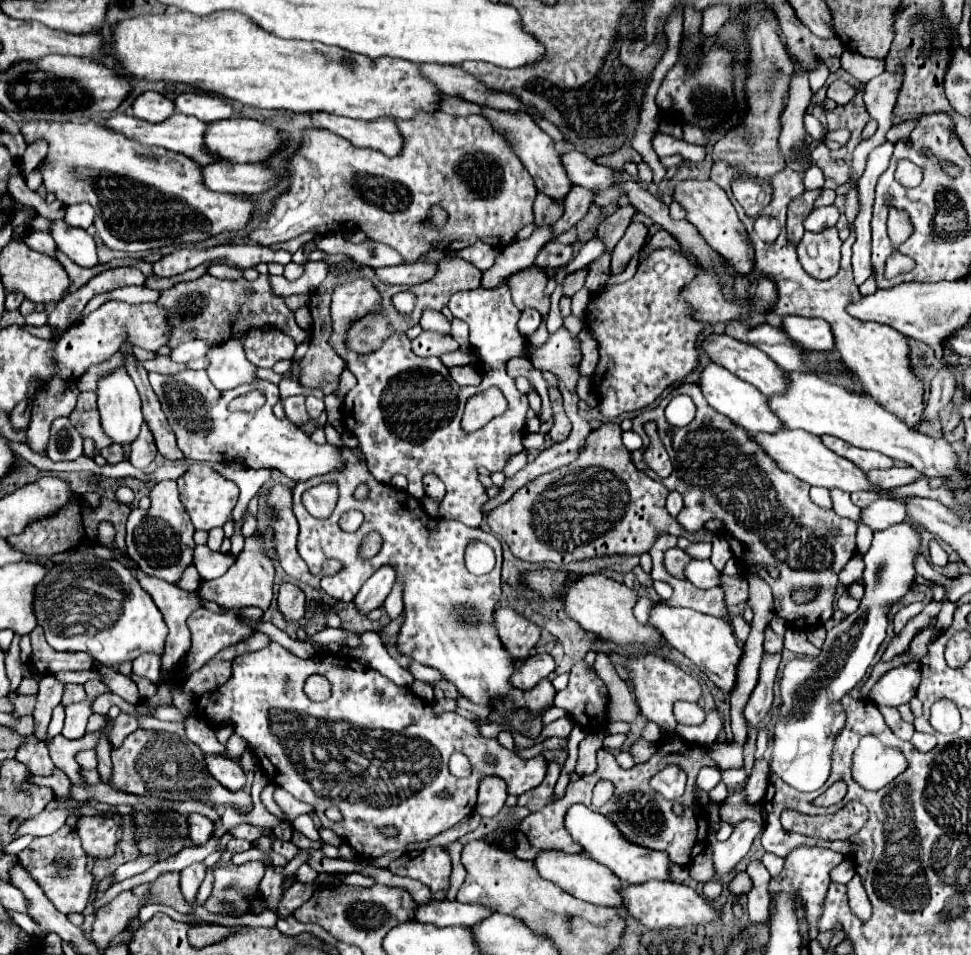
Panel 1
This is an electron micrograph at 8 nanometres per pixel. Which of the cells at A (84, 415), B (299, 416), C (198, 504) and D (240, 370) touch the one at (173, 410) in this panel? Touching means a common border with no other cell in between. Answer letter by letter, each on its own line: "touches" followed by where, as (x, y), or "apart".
A: apart
B: touches (294, 422)
C: touches (199, 461)
D: touches (228, 388)

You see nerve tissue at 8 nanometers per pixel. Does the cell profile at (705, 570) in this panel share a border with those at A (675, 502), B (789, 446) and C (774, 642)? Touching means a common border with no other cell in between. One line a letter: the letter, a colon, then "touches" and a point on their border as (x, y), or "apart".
A: apart
B: apart
C: apart

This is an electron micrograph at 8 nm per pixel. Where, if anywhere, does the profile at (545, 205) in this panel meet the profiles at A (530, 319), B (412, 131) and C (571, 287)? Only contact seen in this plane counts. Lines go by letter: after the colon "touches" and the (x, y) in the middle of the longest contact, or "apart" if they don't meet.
A: apart
B: touches (532, 207)
C: apart

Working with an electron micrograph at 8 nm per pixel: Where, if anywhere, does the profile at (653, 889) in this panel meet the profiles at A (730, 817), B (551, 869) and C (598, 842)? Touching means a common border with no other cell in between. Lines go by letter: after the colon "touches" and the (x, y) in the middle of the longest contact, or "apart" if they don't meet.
A: apart
B: touches (619, 895)
C: touches (647, 880)

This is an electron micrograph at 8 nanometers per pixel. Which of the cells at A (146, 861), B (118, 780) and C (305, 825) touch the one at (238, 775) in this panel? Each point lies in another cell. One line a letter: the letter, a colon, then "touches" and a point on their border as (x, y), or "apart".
A: apart
B: touches (217, 780)
C: apart

